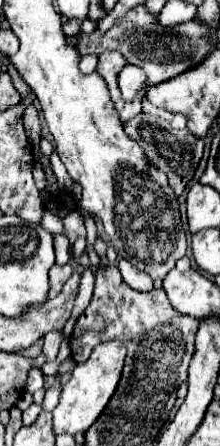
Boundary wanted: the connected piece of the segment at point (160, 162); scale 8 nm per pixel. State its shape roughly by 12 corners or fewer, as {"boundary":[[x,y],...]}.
{"boundary":[[145,112],[123,126],[181,196],[203,140]]}

